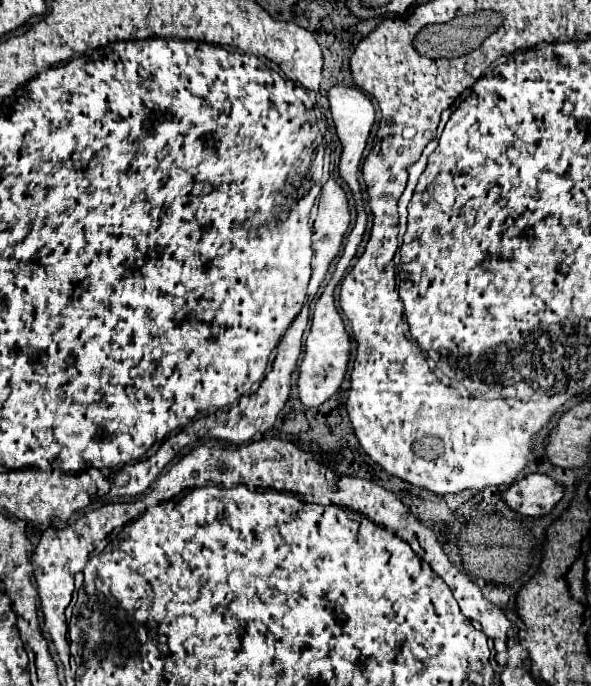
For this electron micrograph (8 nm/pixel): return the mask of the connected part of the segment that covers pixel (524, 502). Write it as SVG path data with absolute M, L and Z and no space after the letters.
M540 473L528 475L516 481L508 491L504 491L504 501L508 503L508 507L528 517L548 515L562 497L564 485Z

